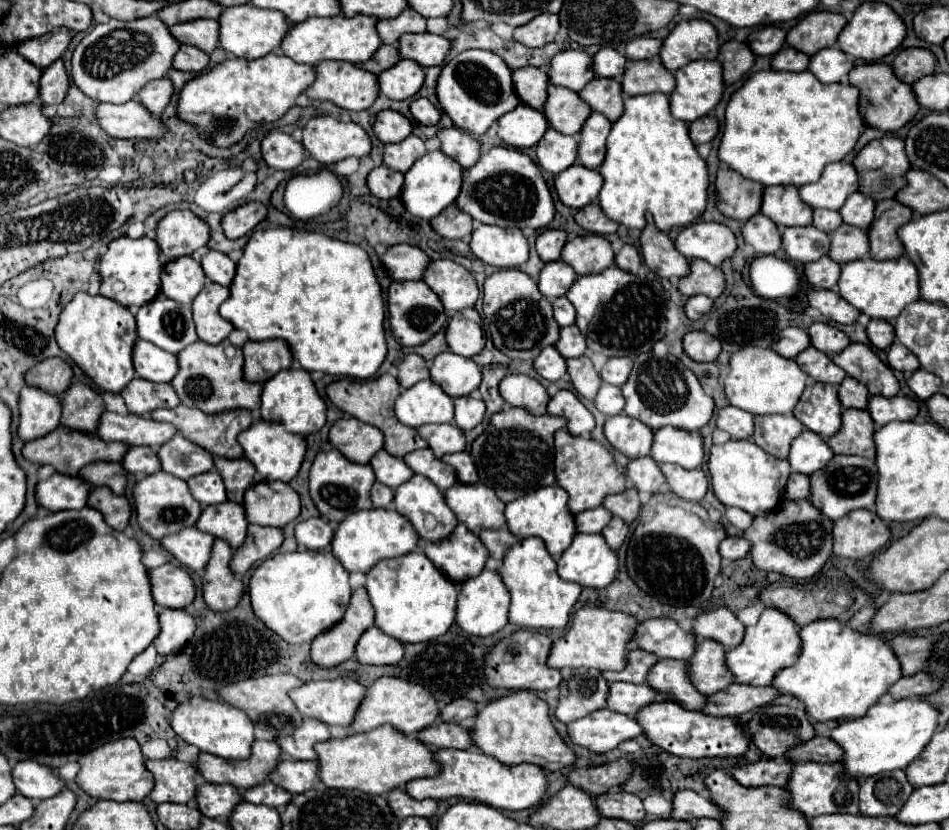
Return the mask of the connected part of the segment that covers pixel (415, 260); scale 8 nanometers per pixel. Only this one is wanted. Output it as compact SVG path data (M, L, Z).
M407 244L389 246L379 258L389 270L391 280L421 280L427 264L431 262L423 250Z

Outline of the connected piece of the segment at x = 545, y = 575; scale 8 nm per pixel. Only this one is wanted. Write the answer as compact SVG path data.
M523 538L517 544L513 544L507 550L497 572L511 594L511 606L509 606L511 624L529 630L539 630L539 628L563 630L567 626L571 608L581 594L581 586L565 582L557 576L557 564L553 562L545 544L539 538Z

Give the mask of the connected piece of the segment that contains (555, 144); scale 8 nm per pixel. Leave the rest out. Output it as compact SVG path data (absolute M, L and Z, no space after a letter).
M547 130L545 136L537 142L537 162L543 170L557 174L577 160L577 138L565 136L555 130Z

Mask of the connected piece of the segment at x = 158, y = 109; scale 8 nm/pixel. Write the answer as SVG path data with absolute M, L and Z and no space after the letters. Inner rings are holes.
M169 78L153 80L137 94L141 104L149 108L153 116L159 116L167 108L167 104L171 102L171 96L173 96L173 82Z

